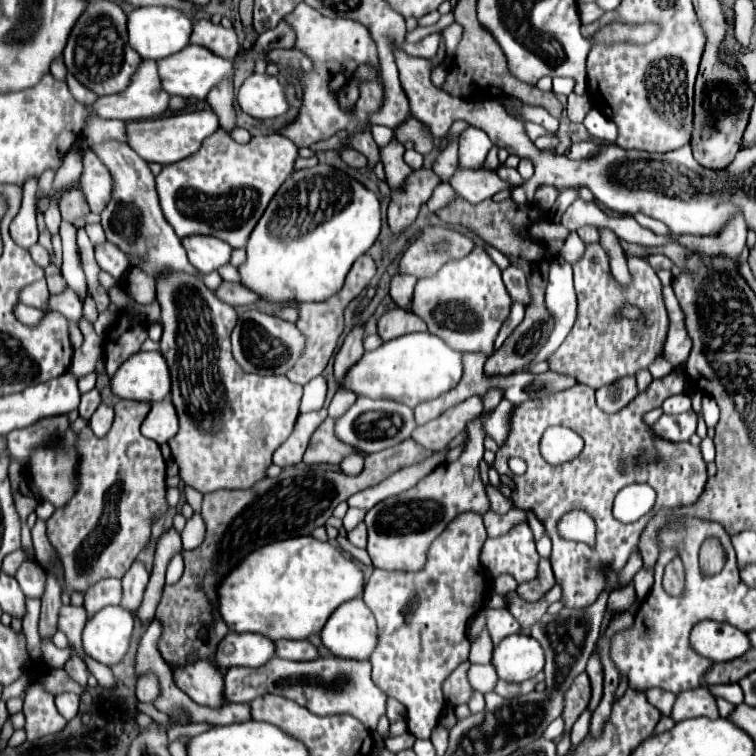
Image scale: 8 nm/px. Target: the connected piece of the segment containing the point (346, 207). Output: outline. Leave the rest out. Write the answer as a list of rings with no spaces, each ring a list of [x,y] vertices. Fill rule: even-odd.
[[[318,163],[310,169],[298,169],[282,183],[282,187],[272,197],[268,209],[264,211],[262,219],[250,235],[250,241],[246,245],[248,259],[240,267],[242,285],[274,303],[324,301],[330,295],[338,293],[338,289],[342,289],[352,263],[360,255],[364,255],[378,239],[380,225],[380,199],[360,181],[326,163]]]

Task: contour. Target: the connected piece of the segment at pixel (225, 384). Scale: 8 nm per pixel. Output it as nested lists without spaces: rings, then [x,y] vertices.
[[[172,269],[162,271],[156,277],[156,293],[162,309],[162,339],[160,351],[170,367],[172,375],[172,403],[178,411],[180,431],[170,439],[174,461],[180,467],[184,485],[194,487],[200,493],[218,489],[250,489],[264,477],[268,465],[272,465],[272,453],[292,433],[298,407],[302,399],[302,387],[294,385],[284,375],[252,375],[244,373],[230,353],[230,333],[236,325],[236,309],[204,285],[204,281],[190,273],[174,273]]]

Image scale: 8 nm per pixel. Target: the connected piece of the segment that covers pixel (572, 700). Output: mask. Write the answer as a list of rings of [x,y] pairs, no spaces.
[[[582,673],[574,679],[574,683],[570,685],[570,689],[566,691],[566,697],[564,697],[564,711],[562,711],[564,735],[570,733],[574,721],[588,707],[588,701],[590,701],[590,681],[588,681],[588,675]]]

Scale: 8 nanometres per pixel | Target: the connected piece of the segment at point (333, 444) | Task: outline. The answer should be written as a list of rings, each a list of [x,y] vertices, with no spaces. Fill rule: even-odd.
[[[326,417],[322,425],[314,431],[314,437],[310,439],[310,445],[304,453],[304,463],[306,465],[340,465],[340,461],[352,453],[354,447],[344,445],[334,437],[334,421],[332,417]]]

